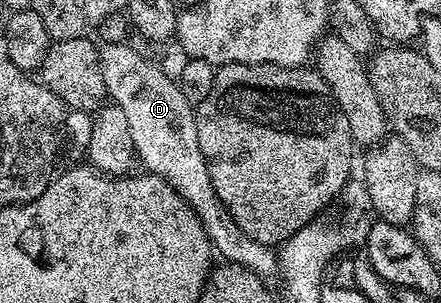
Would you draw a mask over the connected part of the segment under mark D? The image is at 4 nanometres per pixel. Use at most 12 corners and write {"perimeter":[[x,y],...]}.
{"perimeter":[[127,42],[98,48],[137,160],[197,212],[211,248],[270,281],[277,252],[208,176],[193,104]]}

